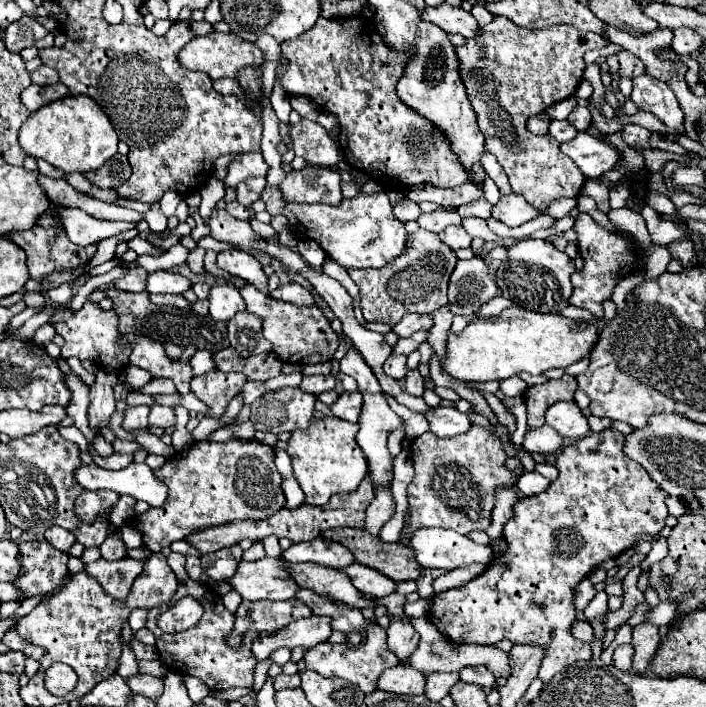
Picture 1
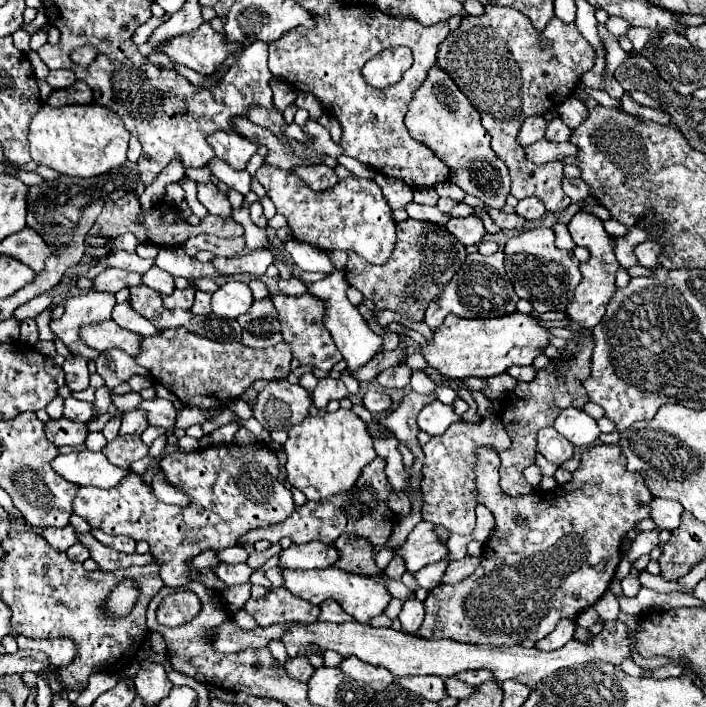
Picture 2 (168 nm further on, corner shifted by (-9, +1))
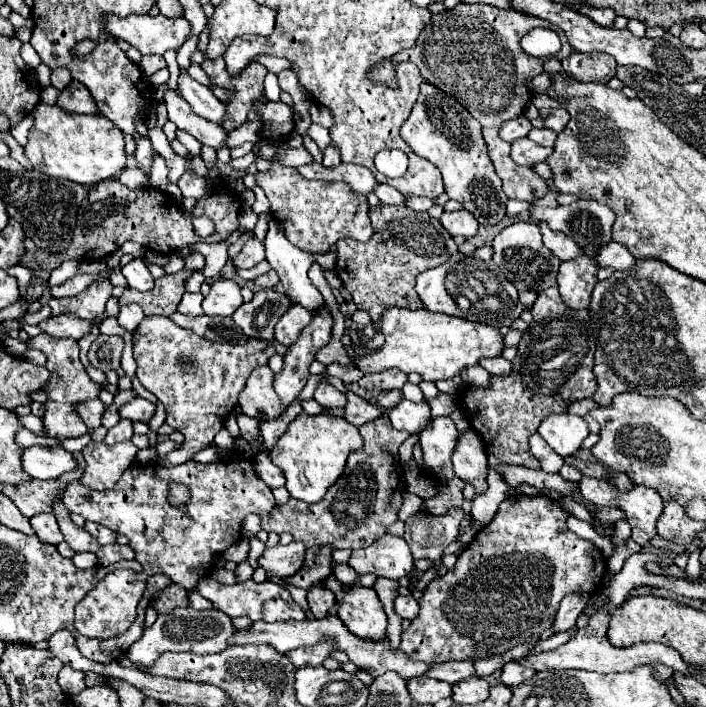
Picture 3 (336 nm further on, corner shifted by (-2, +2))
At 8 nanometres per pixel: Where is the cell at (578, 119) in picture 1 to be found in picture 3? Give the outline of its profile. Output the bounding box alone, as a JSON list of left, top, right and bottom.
[541,107,569,133]

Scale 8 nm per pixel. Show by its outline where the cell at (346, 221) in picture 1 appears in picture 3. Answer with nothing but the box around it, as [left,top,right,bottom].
[257,163,373,253]

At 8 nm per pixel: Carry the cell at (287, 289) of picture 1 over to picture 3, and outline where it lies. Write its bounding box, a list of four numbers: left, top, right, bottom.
[253,271,279,289]

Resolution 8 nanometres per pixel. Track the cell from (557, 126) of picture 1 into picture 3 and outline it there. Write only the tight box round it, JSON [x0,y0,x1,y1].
[527,129,557,147]

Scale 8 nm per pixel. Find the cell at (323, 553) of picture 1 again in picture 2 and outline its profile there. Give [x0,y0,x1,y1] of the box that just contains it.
[280,542,338,570]

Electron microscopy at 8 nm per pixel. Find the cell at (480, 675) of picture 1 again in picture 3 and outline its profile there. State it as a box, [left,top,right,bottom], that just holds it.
[423,661,475,683]

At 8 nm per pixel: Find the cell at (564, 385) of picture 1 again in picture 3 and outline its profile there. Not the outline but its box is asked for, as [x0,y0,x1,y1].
[457,287,597,525]

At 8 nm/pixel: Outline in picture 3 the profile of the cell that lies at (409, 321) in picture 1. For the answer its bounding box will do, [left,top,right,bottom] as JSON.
[415,245,525,327]

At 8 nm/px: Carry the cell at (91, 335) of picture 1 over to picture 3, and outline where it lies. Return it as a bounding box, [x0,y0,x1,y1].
[51,279,111,319]

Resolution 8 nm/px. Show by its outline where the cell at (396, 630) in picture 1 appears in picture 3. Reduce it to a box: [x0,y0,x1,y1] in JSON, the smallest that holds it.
[395,595,419,619]

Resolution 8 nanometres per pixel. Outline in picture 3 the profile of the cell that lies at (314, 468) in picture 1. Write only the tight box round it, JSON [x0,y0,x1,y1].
[269,413,363,503]

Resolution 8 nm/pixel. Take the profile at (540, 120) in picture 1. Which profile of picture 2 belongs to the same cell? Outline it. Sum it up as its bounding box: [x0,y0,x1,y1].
[518,116,548,146]

